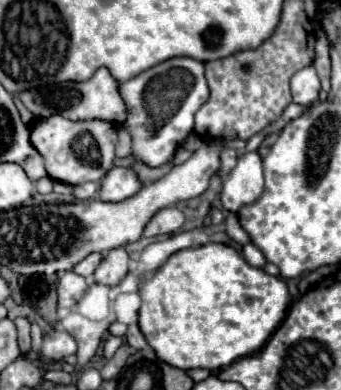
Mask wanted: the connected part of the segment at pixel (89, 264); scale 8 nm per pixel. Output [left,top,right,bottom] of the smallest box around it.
[73,252,103,278]

